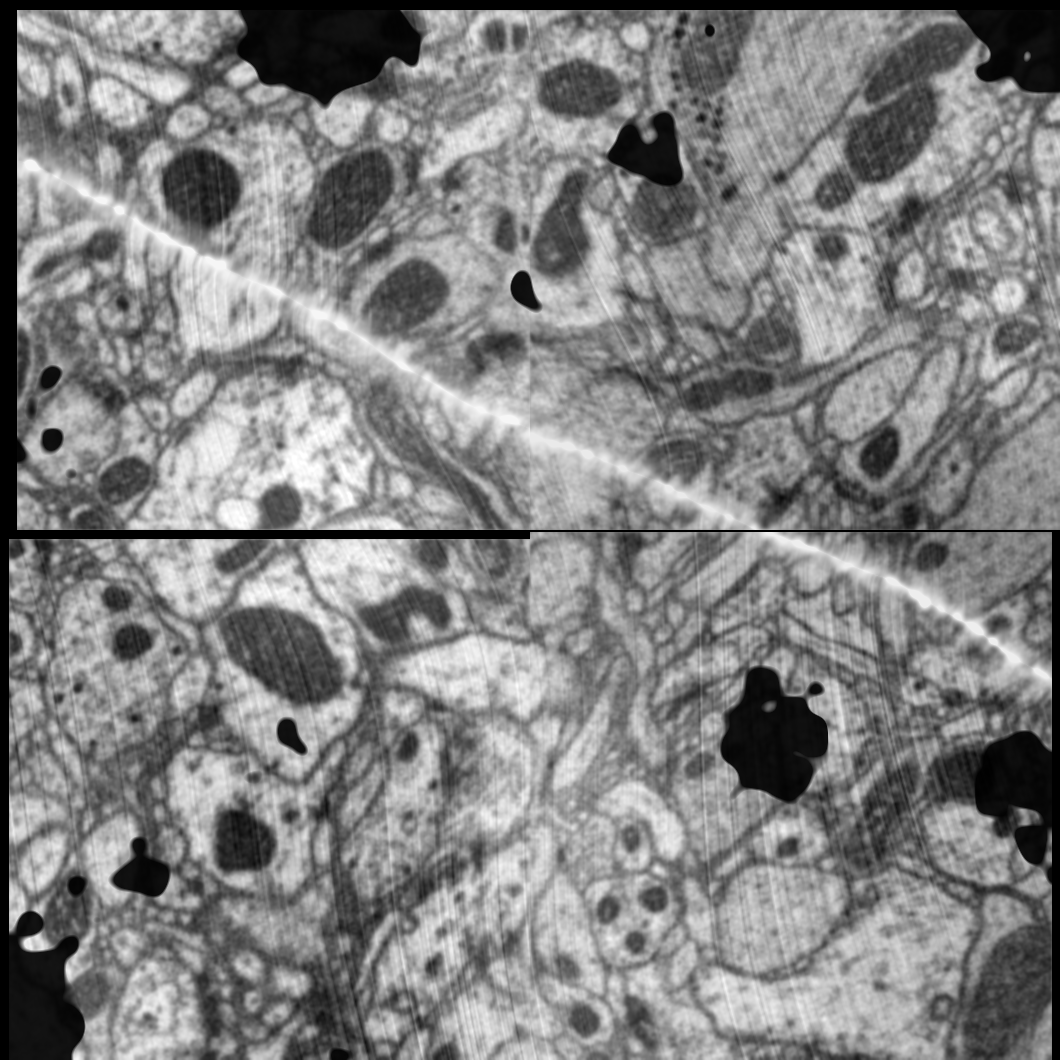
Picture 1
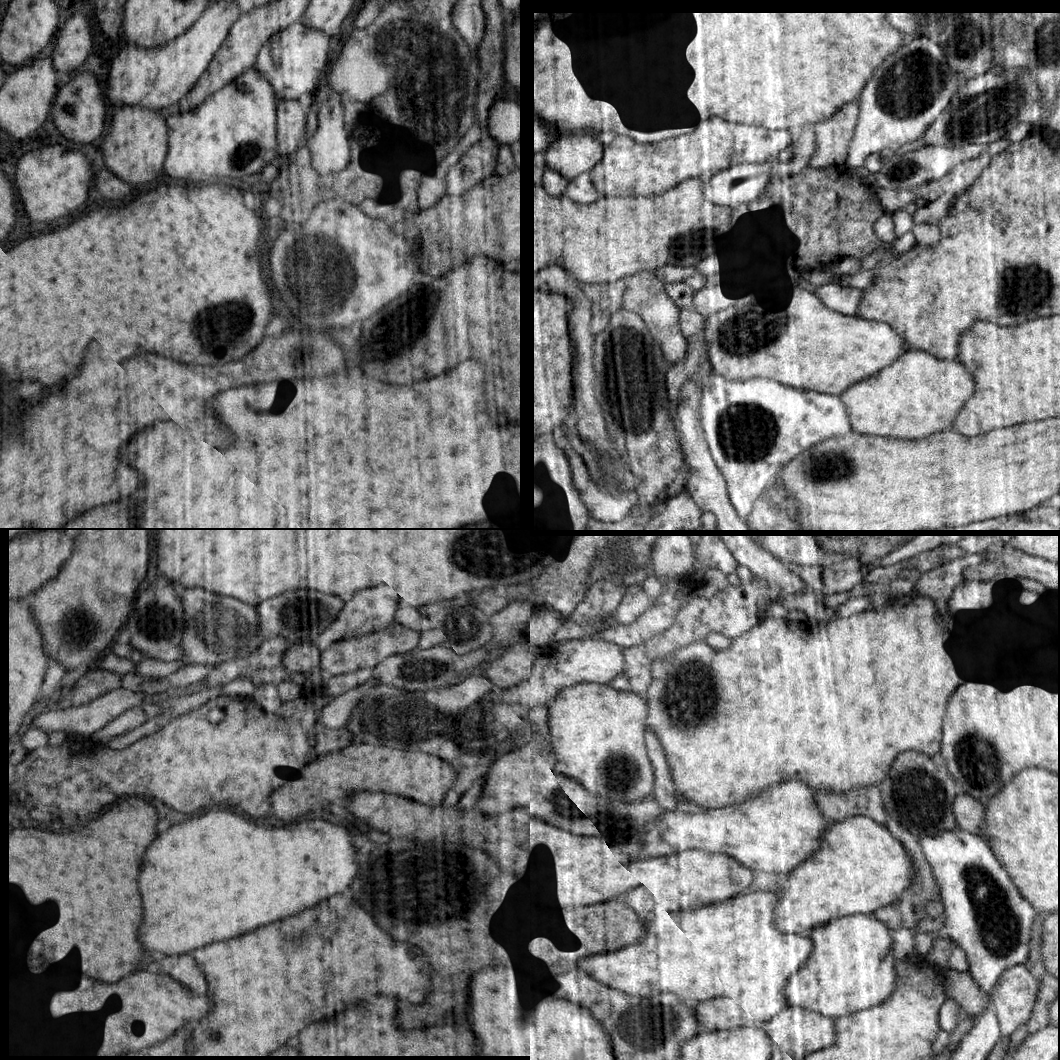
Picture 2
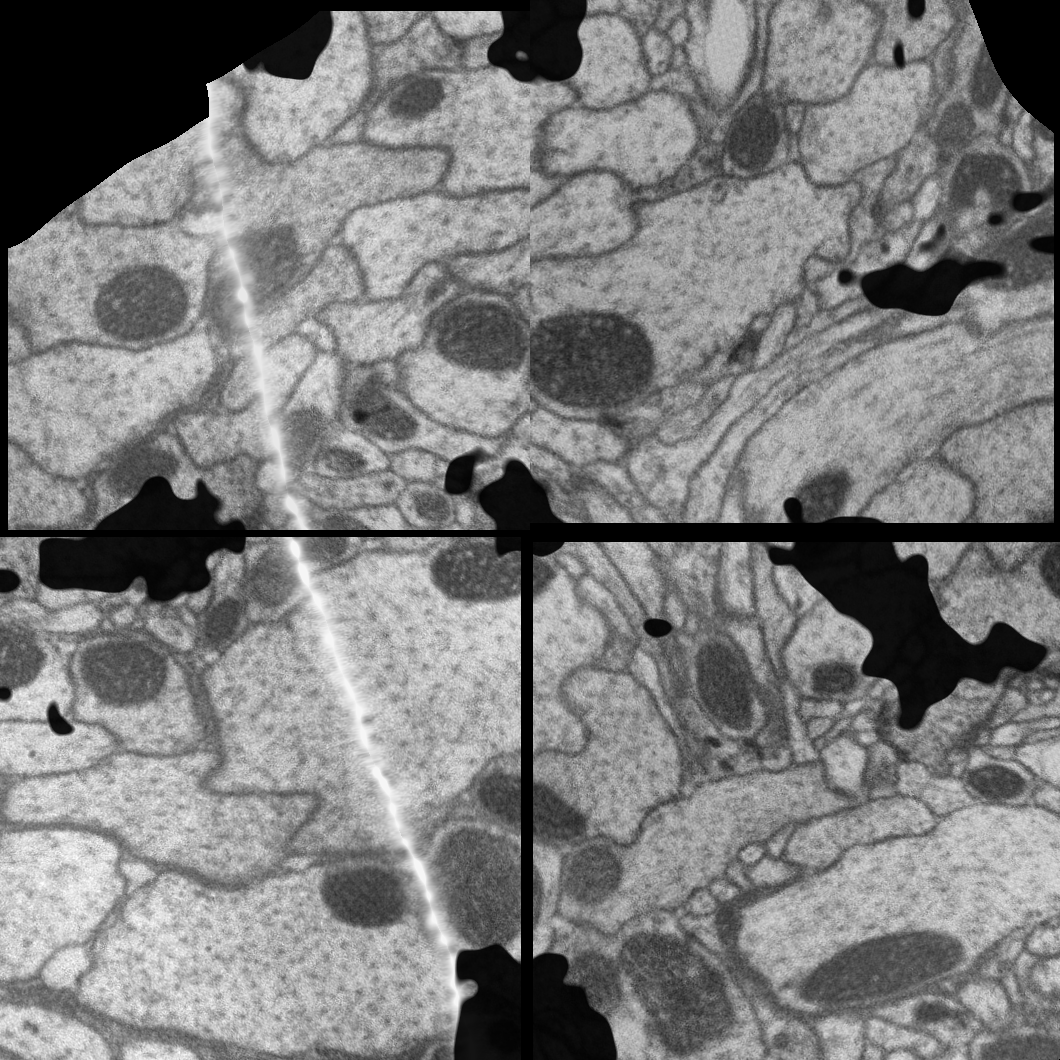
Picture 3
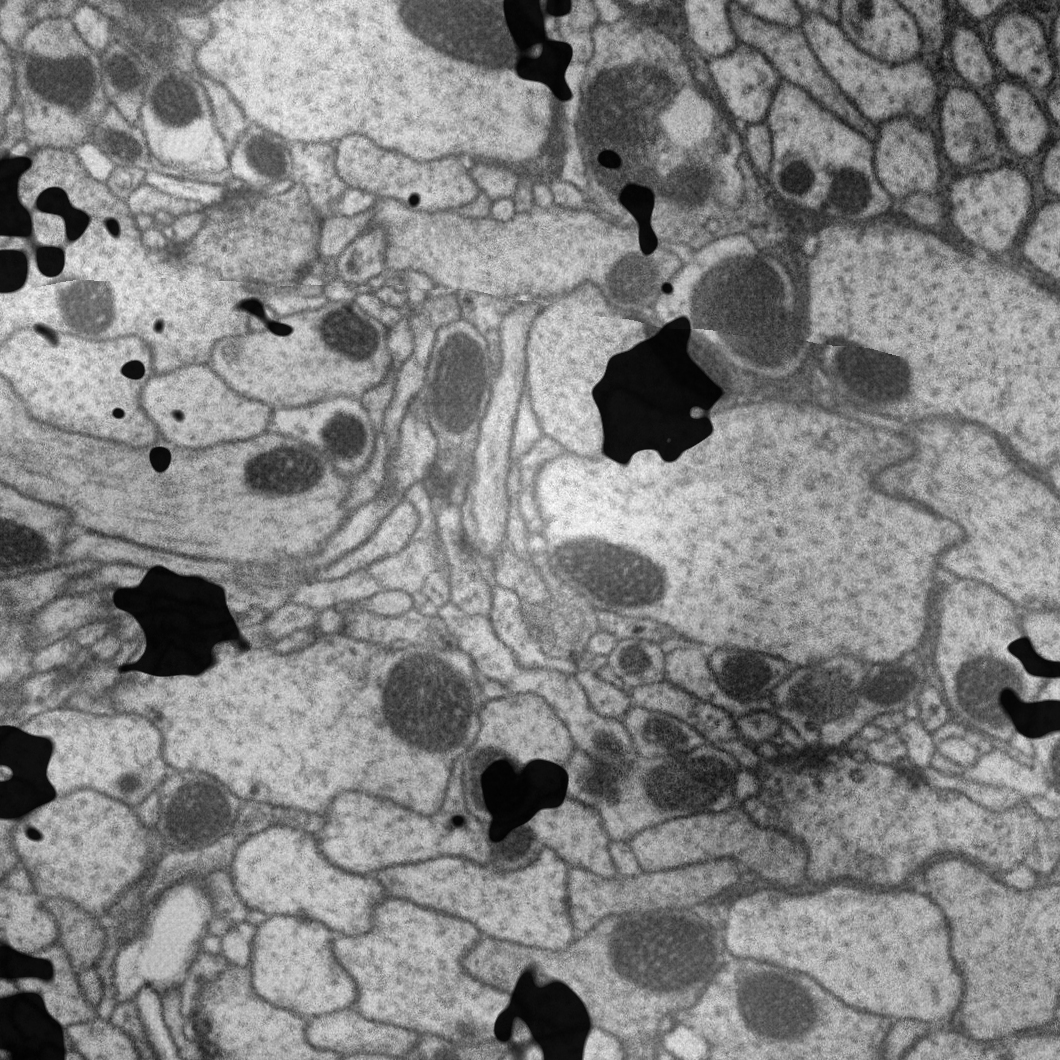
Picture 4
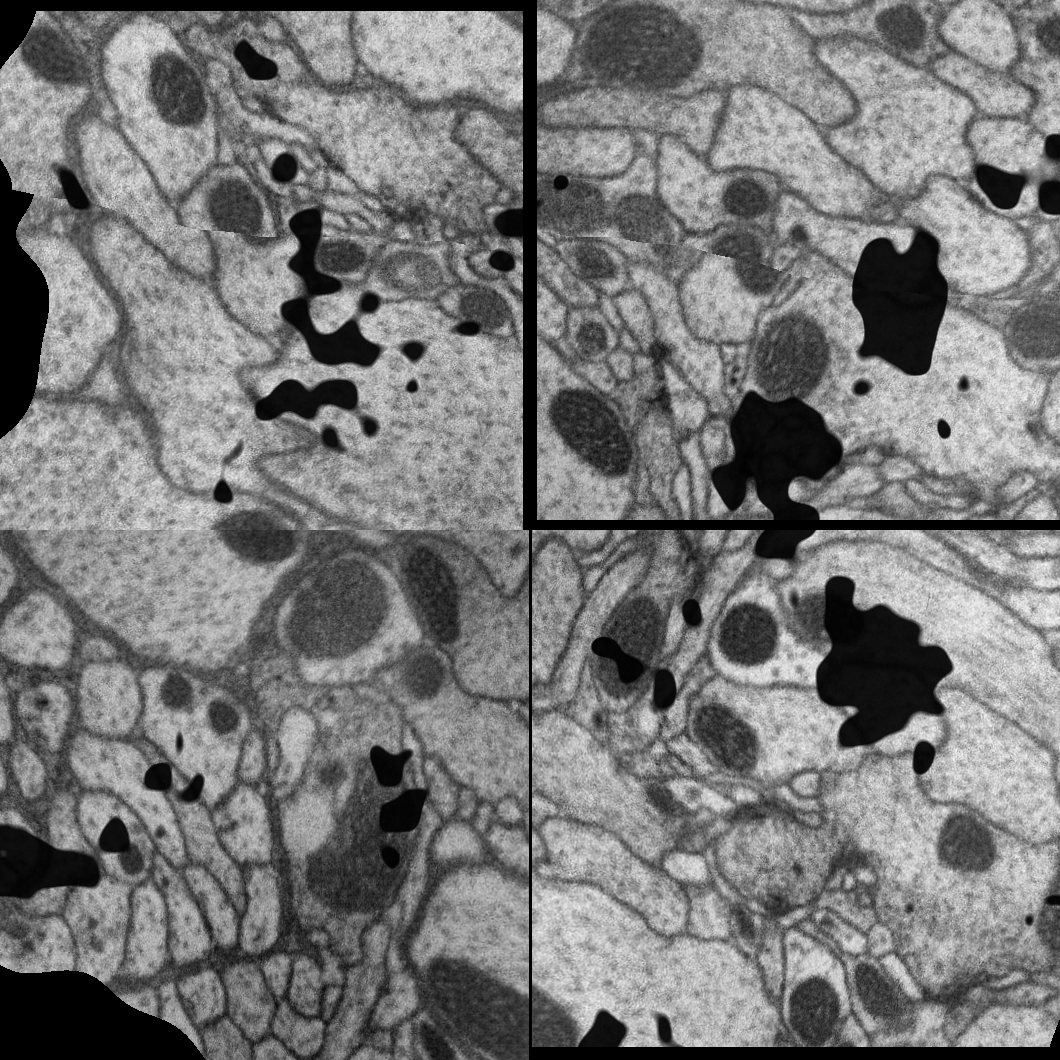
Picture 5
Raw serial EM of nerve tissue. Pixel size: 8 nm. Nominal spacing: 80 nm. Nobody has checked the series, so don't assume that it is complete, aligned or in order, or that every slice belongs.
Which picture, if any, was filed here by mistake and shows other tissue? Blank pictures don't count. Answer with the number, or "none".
1

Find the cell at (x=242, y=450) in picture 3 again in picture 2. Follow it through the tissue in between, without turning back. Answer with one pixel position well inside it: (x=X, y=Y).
(x=418, y=777)

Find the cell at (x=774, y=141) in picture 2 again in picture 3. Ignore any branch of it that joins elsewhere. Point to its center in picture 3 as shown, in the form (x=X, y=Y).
(x=941, y=793)

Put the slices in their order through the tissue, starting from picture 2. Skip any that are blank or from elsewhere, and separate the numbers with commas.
2, 5, 4, 3

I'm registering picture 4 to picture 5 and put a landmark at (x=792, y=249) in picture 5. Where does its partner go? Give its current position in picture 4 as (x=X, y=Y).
(x=445, y=810)

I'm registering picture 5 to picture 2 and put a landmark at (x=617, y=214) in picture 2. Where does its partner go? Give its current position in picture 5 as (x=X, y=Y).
(x=584, y=805)

